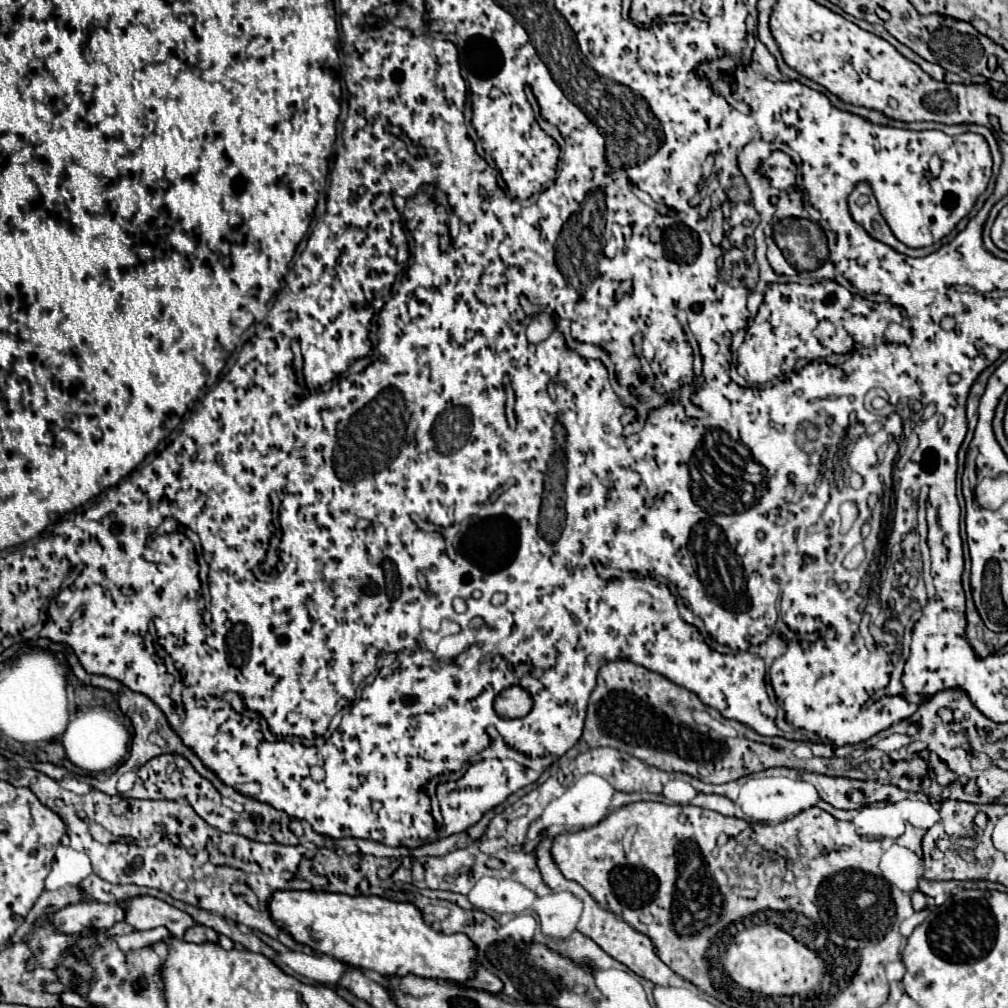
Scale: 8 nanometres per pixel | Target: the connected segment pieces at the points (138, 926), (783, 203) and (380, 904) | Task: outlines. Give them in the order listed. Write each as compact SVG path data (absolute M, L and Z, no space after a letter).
M153 896L127 898L123 904L125 922L131 924L135 930L151 930L157 926L165 926L169 930L169 936L181 938L185 930L195 924L189 914Z
M789 193L783 198L777 198L773 206L775 206L775 222L790 217L811 218L811 214L803 204L803 193Z
M285 890L285 892L273 892L273 900L269 900L269 914L273 916L273 920L277 924L281 924L281 928L285 928L285 932L289 932L293 936L295 942L309 946L313 952L337 958L349 966L361 968L361 970L375 970L383 976L407 976L407 974L415 974L421 978L441 978L441 980L453 980L453 982L465 982L467 978L473 976L473 960L475 960L475 946L473 942L465 936L465 934L443 934L443 932L435 932L431 926L427 926L421 918L421 912L413 906L413 904L405 904L405 902L393 902L381 896L347 896L347 894L335 894L335 892L309 892L309 890Z

